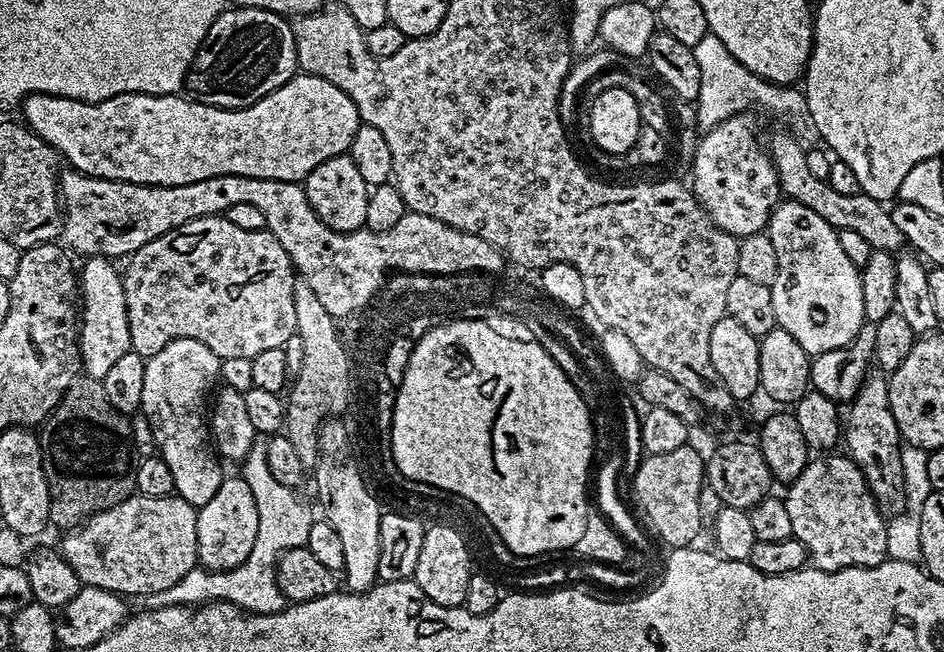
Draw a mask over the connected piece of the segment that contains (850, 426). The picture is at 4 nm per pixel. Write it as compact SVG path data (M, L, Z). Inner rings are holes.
M869 370L857 394L846 408L846 419L842 424L842 438L847 455L860 469L868 483L873 498L881 509L903 509L905 506L902 441L898 422L894 422L894 410L890 410L888 376L879 370Z

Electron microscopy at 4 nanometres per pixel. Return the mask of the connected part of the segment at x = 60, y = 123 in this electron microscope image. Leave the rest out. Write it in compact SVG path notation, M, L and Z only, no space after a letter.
M307 74L293 76L278 90L245 108L215 108L213 104L203 104L185 96L127 92L91 104L85 100L35 92L22 101L22 120L60 158L68 159L75 171L107 180L154 186L186 186L186 182L202 182L202 178L222 174L302 182L310 170L322 166L326 158L345 155L362 123L354 102L350 102L338 86Z

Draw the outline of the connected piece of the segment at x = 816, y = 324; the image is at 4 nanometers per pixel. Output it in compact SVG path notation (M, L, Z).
M784 198L777 203L768 220L766 229L774 250L778 253L778 278L774 278L774 318L779 328L798 341L798 346L811 357L826 354L827 351L846 347L866 323L862 306L862 278L860 269L846 258L842 246L838 246L839 232L830 226L814 210L806 210L798 202Z

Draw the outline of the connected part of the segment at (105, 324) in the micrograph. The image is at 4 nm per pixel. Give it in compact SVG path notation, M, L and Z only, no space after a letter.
M90 256L83 261L84 269L78 272L78 296L82 301L82 311L78 316L80 330L80 367L83 375L103 382L106 374L122 358L122 354L132 351L130 342L130 322L126 318L126 294L124 293L124 277L121 269L115 268L113 261L106 256Z

